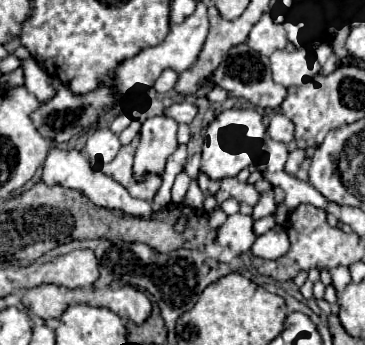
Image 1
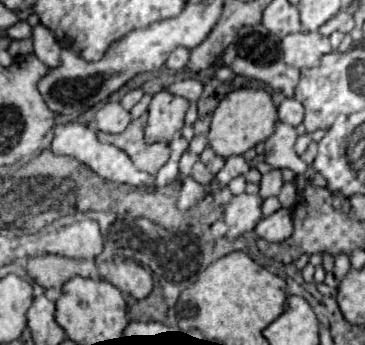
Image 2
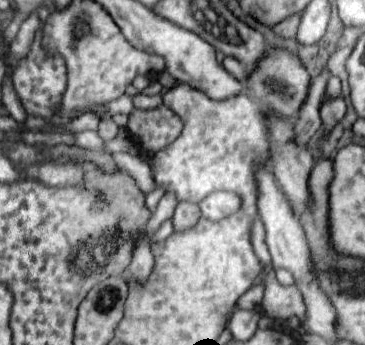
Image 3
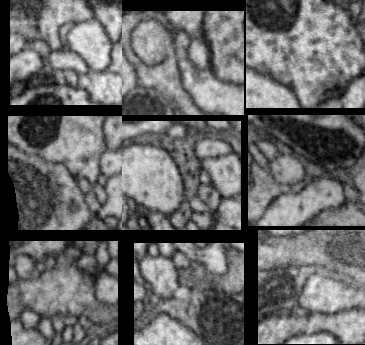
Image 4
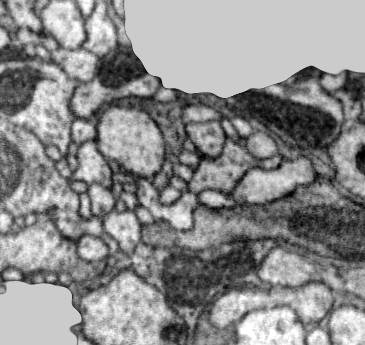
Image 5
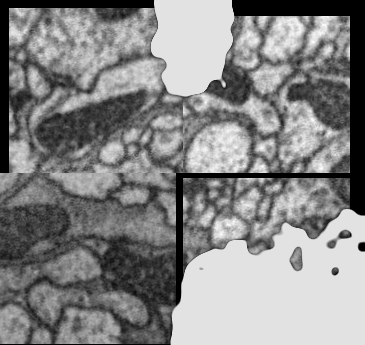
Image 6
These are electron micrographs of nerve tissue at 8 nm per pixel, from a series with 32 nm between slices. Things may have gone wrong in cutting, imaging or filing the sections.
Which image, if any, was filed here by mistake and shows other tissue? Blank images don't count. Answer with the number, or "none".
3

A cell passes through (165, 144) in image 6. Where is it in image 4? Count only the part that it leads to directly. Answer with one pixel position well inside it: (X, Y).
(225, 172)

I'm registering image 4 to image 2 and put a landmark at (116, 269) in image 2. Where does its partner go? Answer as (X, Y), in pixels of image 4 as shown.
(287, 323)

